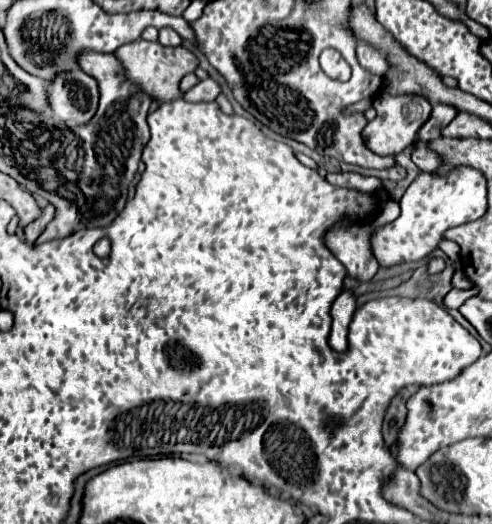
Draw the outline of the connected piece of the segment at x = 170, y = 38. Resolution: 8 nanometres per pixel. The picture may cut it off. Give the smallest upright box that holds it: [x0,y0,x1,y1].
[158,28,182,48]

